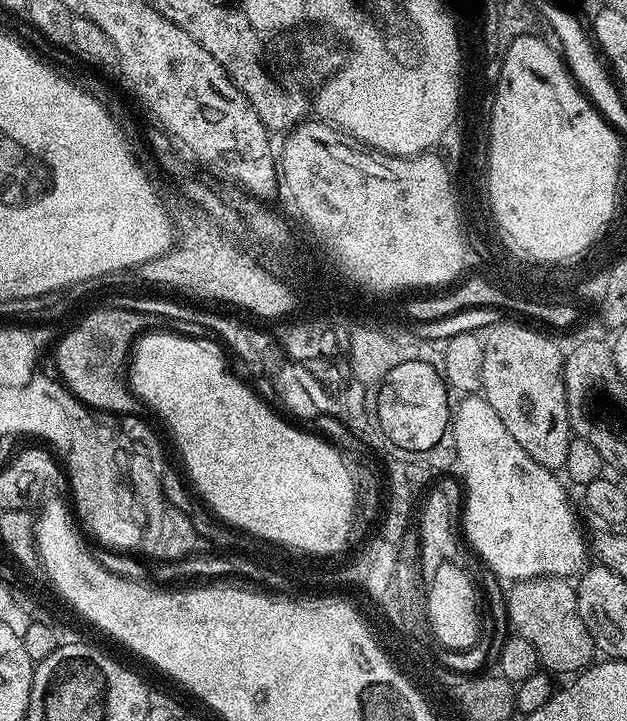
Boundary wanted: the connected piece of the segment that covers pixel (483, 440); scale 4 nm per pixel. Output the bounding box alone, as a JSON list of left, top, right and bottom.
[454,395,590,582]

